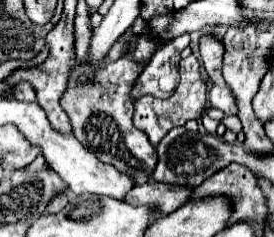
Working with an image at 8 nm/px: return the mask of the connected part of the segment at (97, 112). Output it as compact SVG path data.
M132 49L124 53L118 61L108 63L98 71L96 81L85 87L85 83L78 84L78 77L81 75L80 65L70 74L66 93L62 95L62 109L66 109L72 135L88 149L92 151L102 163L110 163L124 175L130 175L138 185L150 181L154 167L158 163L158 153L152 147L152 143L146 139L146 133L136 129L132 125L132 109L134 99L130 97L130 91L142 73L144 65L136 63L132 57Z

